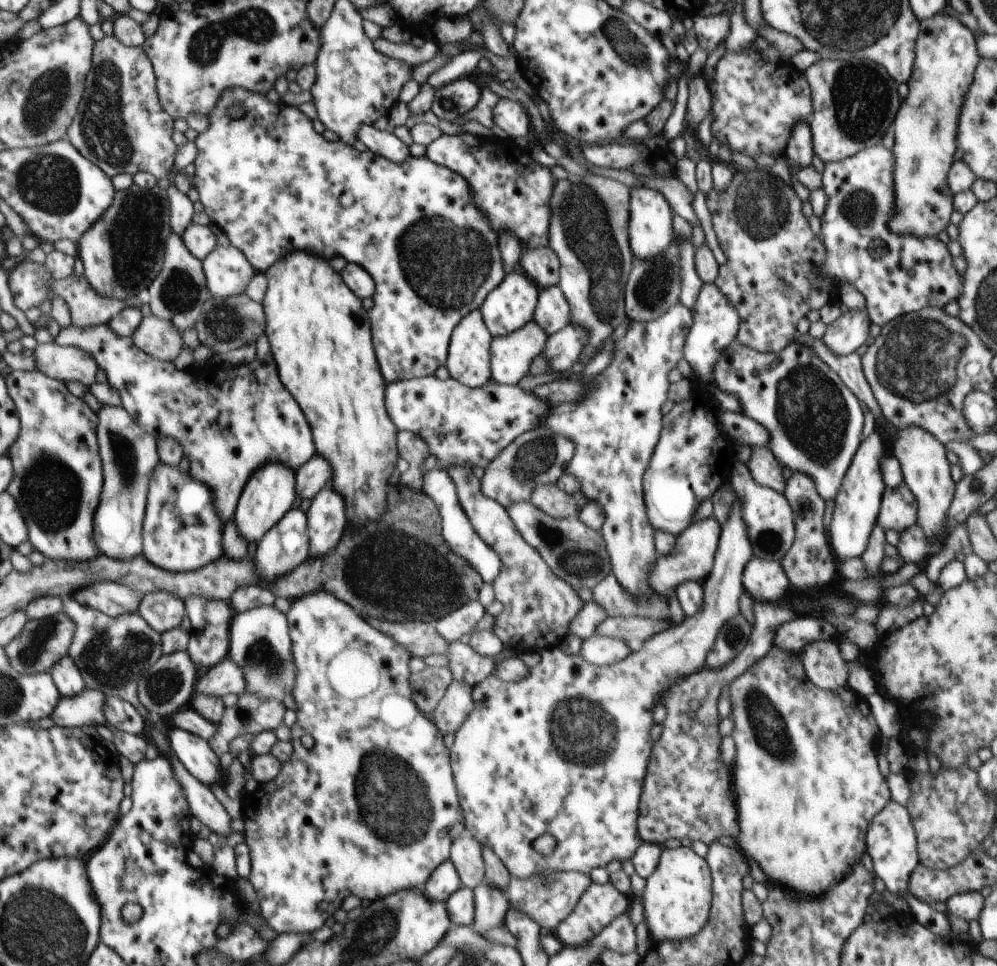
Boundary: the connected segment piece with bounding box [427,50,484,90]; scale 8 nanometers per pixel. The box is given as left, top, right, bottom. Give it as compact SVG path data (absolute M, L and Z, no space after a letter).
M478 50L459 53L452 57L452 60L448 61L442 68L436 70L428 78L427 84L432 85L436 90L460 78L472 78L476 75L478 64L483 57Z

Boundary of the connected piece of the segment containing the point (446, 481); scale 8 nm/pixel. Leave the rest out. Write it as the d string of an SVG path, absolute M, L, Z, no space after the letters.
M434 468L427 474L423 475L423 492L436 504L441 517L441 530L444 541L447 546L456 552L461 558L464 558L477 574L483 579L483 583L493 584L495 579L502 573L503 567L499 555L480 539L480 536L474 531L474 528L468 521L468 516L461 508L457 489L452 478L446 471Z

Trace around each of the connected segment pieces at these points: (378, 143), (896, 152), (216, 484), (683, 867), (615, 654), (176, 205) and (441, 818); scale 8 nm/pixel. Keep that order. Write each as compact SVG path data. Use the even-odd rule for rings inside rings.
M363 125L357 133L357 140L362 142L367 149L376 155L384 156L387 160L395 164L401 164L409 156L409 146L404 144L402 140L396 138L391 131L380 131L372 125Z
M942 12L919 22L915 60L907 83L910 92L892 125L896 213L889 228L895 234L937 237L950 223L954 194L949 190L947 175L957 149L960 110L980 60L976 35L955 17Z
M107 324L92 329L68 326L61 330L54 342L61 346L80 348L92 355L98 368L106 373L109 386L119 391L122 407L146 433L154 436L155 439L171 437L180 442L183 455L187 456L190 462L188 474L192 479L206 483L211 488L215 506L218 508L224 526L234 518L244 488L250 482L250 478L256 474L256 470L266 465L265 462L279 461L296 470L316 454L312 430L300 406L280 381L274 362L266 364L255 358L251 363L231 368L223 368L220 364L205 365L202 369L208 378L208 408L206 408L204 404L206 382L202 375L194 374L190 382L190 374L186 369L177 370L170 362L151 358L135 346L131 337L118 337Z
M686 846L674 849L663 847L658 867L646 879L643 896L644 921L653 943L688 939L703 930L709 920L712 894L711 871L705 858Z
M594 633L592 637L584 640L579 656L593 666L602 667L626 659L631 652L626 642Z
M173 166L172 171L167 177L171 180L171 186L167 190L167 196L170 206L171 231L182 237L186 228L192 223L195 212L190 198L186 194L182 194L175 186L176 173L177 170Z
M325 591L303 595L290 603L290 610L285 616L290 628L291 654L296 670L295 688L292 693L297 705L297 720L291 728L293 752L290 759L282 763L280 773L273 780L260 783L257 790L252 793L245 792L241 795L244 805L241 820L244 824L245 844L248 846L251 859L248 879L258 894L260 911L265 922L278 935L310 934L321 929L326 920L342 907L343 900L351 895L376 901L403 889L423 888L432 872L442 862L449 860L452 842L466 833L465 819L453 780L449 750L444 745L443 737L436 726L424 717L412 699L409 684L410 652L391 637L374 629L366 619L353 610L352 606Z

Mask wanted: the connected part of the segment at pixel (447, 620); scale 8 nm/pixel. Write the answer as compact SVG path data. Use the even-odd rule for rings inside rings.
M478 600L471 601L434 622L433 628L441 638L452 643L459 641L464 634L472 634L486 613L484 606Z

